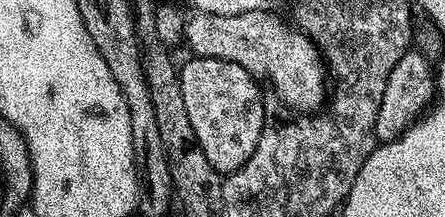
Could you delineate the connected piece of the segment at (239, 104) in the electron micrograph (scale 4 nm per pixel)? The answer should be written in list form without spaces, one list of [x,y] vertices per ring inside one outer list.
[[[194,56],[188,59],[184,66],[182,63],[178,67],[178,71],[181,96],[185,99],[189,121],[193,123],[193,133],[209,164],[213,164],[221,176],[229,175],[246,164],[261,140],[265,119],[260,83],[245,72],[241,64]]]

